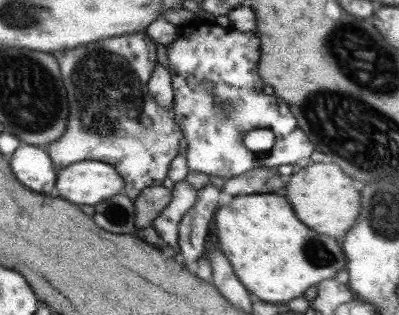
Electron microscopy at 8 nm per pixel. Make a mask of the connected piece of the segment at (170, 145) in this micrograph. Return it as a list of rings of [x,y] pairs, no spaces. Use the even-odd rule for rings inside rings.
[[[144,32],[121,35],[121,37],[109,37],[99,41],[93,41],[86,45],[79,45],[74,49],[57,50],[50,54],[59,63],[61,81],[67,91],[67,127],[65,133],[55,141],[43,147],[47,149],[53,169],[59,171],[69,164],[91,159],[102,161],[117,171],[124,181],[124,195],[132,202],[145,187],[161,185],[162,179],[169,169],[169,162],[177,155],[178,142],[182,139],[180,127],[171,118],[171,114],[160,108],[151,97],[147,89],[151,71],[157,63],[155,58],[153,41]],[[125,127],[139,128],[143,135],[127,135],[119,133],[117,129]]]

